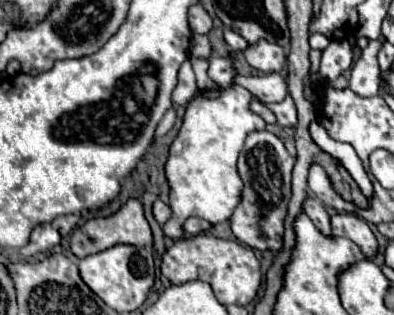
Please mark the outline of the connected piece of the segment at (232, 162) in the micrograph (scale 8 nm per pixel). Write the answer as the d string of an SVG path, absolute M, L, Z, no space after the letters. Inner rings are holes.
M228 86L222 90L200 92L186 108L184 122L174 138L168 160L166 178L170 184L170 208L172 216L162 226L164 234L172 240L184 238L184 222L190 216L204 218L212 224L230 220L234 208L242 200L242 178L236 162L244 146L244 138L252 130L266 128L262 116L250 110L254 96L240 86Z

